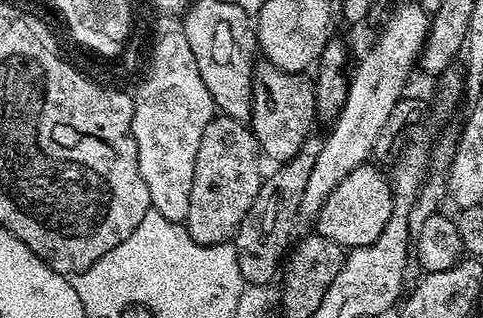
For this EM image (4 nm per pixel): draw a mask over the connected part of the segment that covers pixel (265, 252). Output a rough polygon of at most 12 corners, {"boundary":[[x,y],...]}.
{"boundary":[[324,141],[261,183],[234,237],[245,285],[277,279]]}

